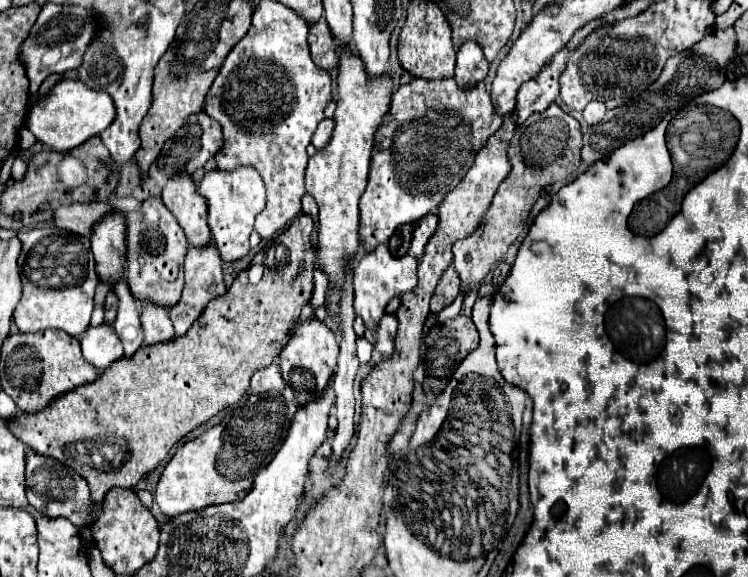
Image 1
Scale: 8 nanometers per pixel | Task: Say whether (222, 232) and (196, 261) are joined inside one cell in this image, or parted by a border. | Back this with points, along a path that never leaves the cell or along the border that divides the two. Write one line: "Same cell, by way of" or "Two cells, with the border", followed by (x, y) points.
Two cells, with the border (211, 243), (217, 248), (217, 251), (219, 252), (219, 255), (221, 256), (223, 263)

